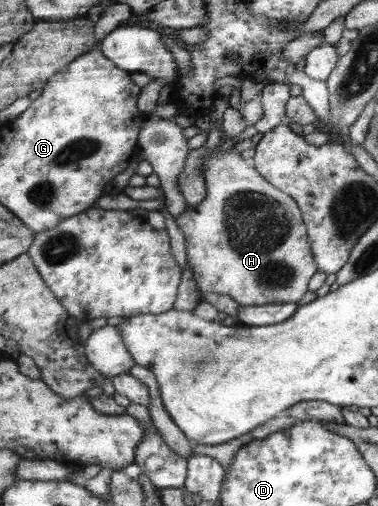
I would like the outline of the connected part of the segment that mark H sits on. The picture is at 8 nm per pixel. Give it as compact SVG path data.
M228 107L222 115L221 126L223 132L225 132L225 135L229 139L227 139L227 141L221 139L218 146L213 146L213 151L207 155L207 159L201 161L201 167L199 167L206 189L206 196L202 200L199 200L192 208L186 208L183 213L180 213L176 217L176 223L173 227L175 232L183 234L183 238L185 238L186 261L188 267L190 267L190 270L192 271L195 285L200 294L200 299L203 301L203 297L206 293L219 293L221 295L229 296L241 306L296 303L296 301L299 301L299 298L307 291L307 281L309 281L311 275L319 270L313 259L311 245L308 244L307 227L303 224L302 217L300 216L300 208L292 196L288 196L280 189L274 188L268 180L257 174L257 171L251 167L250 161L243 160L240 157L240 153L237 153L237 149L235 149L235 140L246 128L246 123L241 118L241 115L237 114L237 110Z

